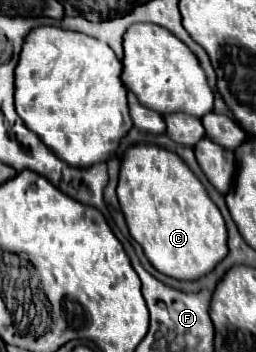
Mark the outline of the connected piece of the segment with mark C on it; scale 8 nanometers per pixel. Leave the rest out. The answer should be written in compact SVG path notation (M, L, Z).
M145 142L129 146L121 160L117 196L131 238L141 244L159 272L193 280L211 272L227 256L223 216L207 196L205 186L175 152Z

